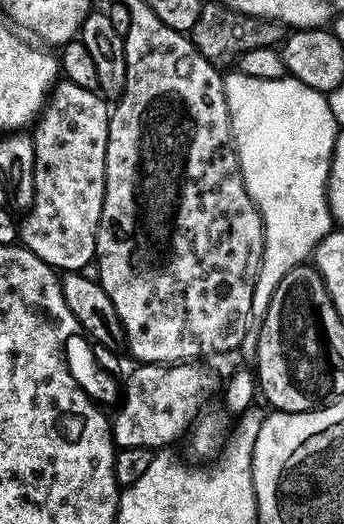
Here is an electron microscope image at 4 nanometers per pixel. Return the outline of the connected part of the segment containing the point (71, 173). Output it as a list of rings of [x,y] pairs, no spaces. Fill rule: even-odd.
[[[65,80],[59,81],[50,91],[41,114],[36,119],[36,125],[32,130],[34,140],[34,201],[29,207],[26,219],[20,222],[20,242],[27,250],[30,250],[40,260],[44,260],[49,266],[58,272],[81,272],[86,265],[93,263],[94,249],[96,248],[96,236],[98,235],[98,221],[102,211],[102,202],[106,199],[106,145],[108,144],[108,128],[110,127],[111,107],[107,99],[101,93],[80,88],[80,84],[72,84]]]

